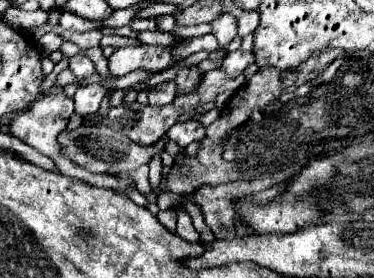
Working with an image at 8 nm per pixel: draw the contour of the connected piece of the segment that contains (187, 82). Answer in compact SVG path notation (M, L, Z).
M181 67L175 75L175 95L187 95L187 93L193 93L199 83L203 81L203 71L199 71L199 67Z

